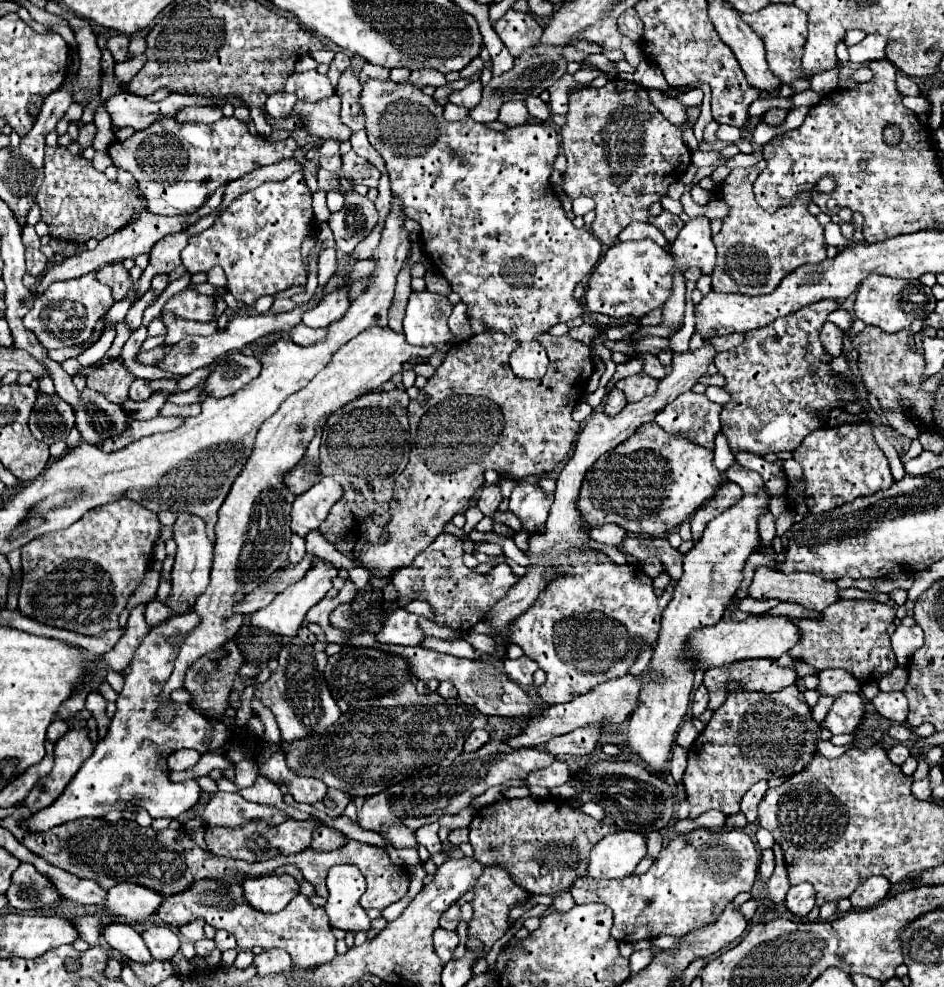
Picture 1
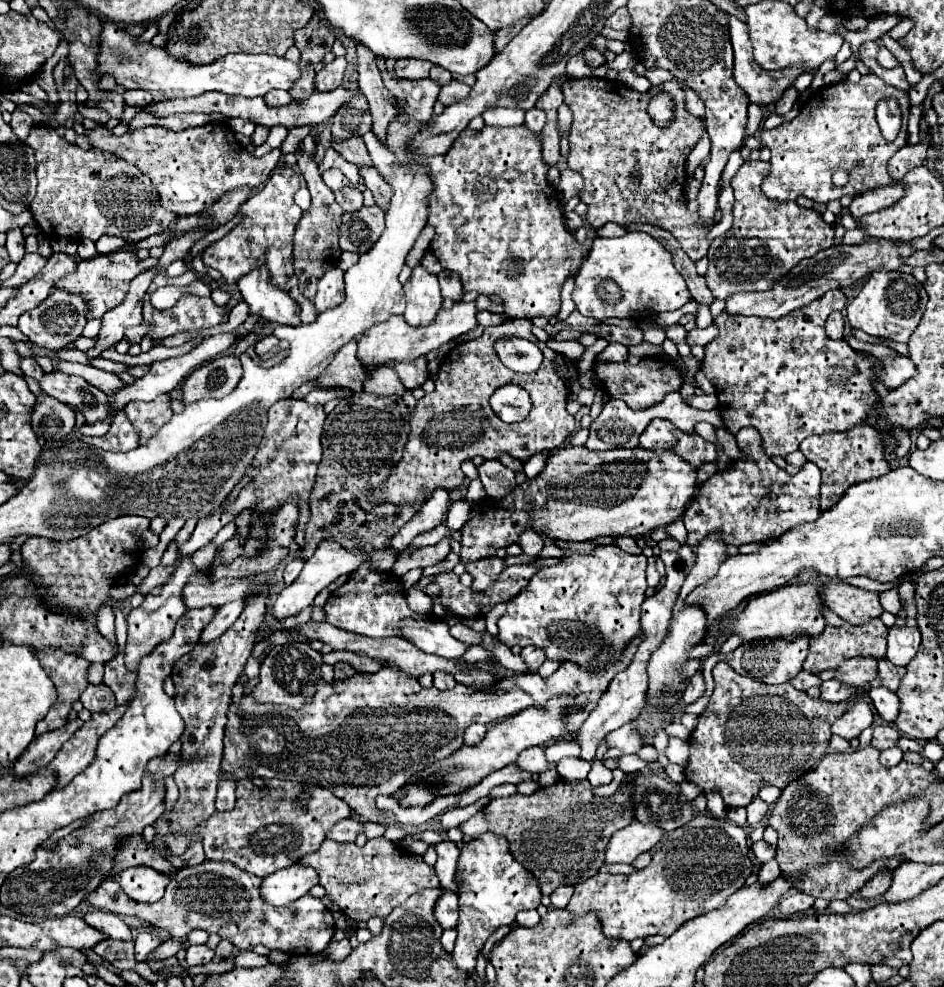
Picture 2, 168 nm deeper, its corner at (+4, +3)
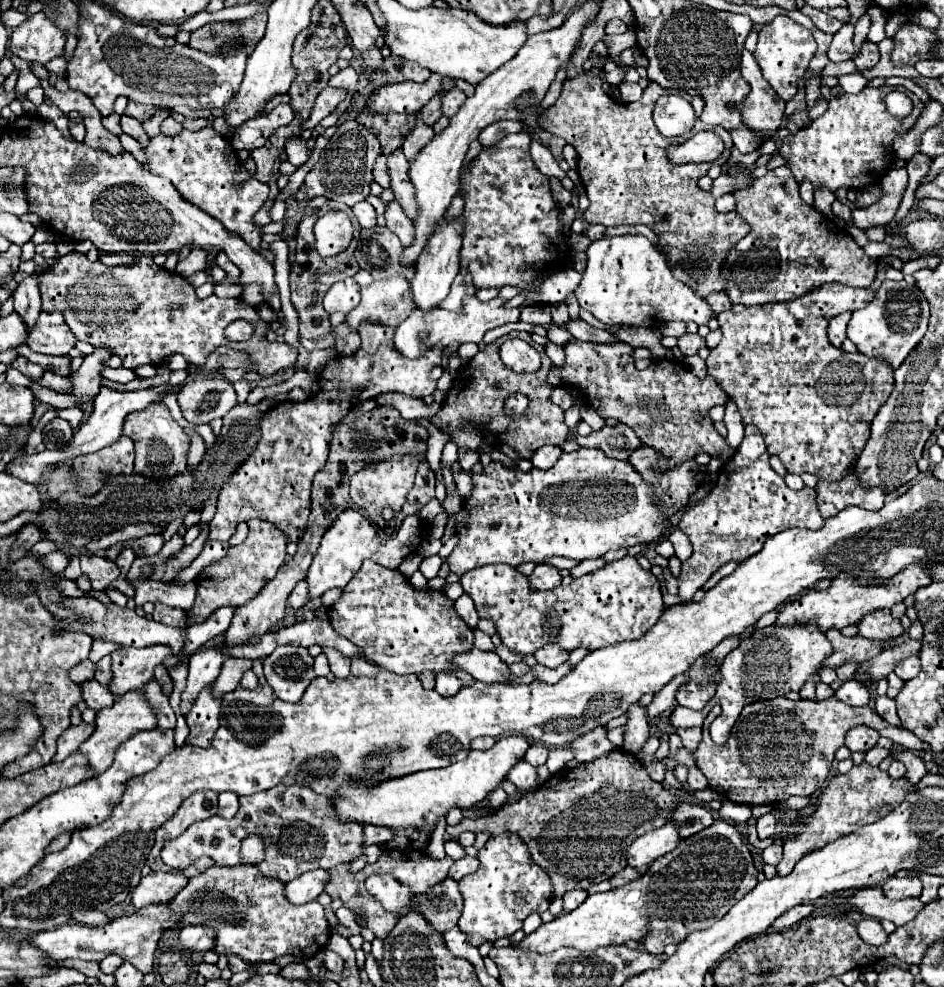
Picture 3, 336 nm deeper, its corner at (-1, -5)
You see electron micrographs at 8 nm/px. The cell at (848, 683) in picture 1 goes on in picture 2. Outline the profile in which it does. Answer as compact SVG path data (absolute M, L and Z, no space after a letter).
M847 659L835 669L835 679L849 687L863 687L877 677L877 661L875 659Z

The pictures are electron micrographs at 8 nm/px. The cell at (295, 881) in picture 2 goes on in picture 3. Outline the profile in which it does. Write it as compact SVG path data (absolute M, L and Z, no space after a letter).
M322 869L308 871L300 875L298 879L286 883L286 899L294 905L304 905L308 901L314 901L330 881L330 873Z

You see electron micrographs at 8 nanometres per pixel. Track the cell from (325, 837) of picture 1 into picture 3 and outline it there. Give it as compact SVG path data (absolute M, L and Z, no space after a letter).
M364 825L364 845L384 845L394 839L394 831L388 827L374 827L374 825Z

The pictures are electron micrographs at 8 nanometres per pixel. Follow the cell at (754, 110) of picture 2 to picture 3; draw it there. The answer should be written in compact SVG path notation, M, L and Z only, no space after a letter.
M736 127L736 129L732 129L732 139L734 139L734 145L742 151L742 153L750 153L750 151L754 151L754 147L760 143L758 141L758 137L756 137L756 133L752 133L750 129L746 129L746 127Z

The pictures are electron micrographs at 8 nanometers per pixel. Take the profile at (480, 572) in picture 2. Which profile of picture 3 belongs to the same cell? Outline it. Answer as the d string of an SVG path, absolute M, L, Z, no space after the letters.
M624 557L612 563L606 563L602 569L574 579L570 585L560 585L550 591L532 591L528 577L514 571L514 567L506 565L490 565L468 571L460 577L464 593L472 597L478 617L492 619L496 625L496 633L502 643L522 655L530 655L530 649L540 649L548 643L558 643L562 649L600 649L606 645L614 645L620 641L640 639L664 613L664 601L660 593L660 583L650 571L640 569L636 557Z

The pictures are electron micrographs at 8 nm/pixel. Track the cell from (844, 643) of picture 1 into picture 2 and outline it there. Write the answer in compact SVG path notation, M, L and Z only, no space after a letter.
M879 617L869 619L863 625L851 625L851 623L843 621L841 627L827 625L821 635L809 639L809 655L805 659L805 671L819 673L823 669L835 669L849 657L873 657L873 659L881 661L887 657L885 651L887 651L887 627L883 625L883 621Z

